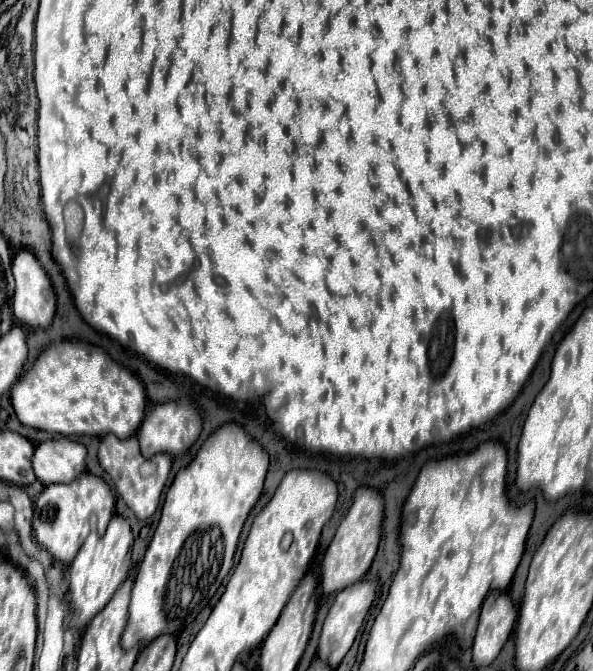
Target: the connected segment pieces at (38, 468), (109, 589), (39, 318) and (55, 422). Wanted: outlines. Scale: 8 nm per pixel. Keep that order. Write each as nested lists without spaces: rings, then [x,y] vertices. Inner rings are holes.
[[[49,439],[37,445],[33,455],[33,471],[43,485],[67,483],[85,471],[85,447],[77,441]]]
[[[113,515],[105,535],[99,537],[97,533],[91,533],[87,541],[81,545],[77,557],[69,565],[69,573],[71,573],[69,595],[71,595],[73,609],[77,613],[79,629],[85,629],[91,617],[95,617],[107,605],[115,589],[125,581],[131,567],[131,557],[129,557],[131,545],[133,545],[133,533],[131,533],[129,521],[123,515]]]
[[[21,249],[13,257],[13,277],[15,277],[15,295],[13,295],[13,315],[21,325],[27,327],[49,327],[55,315],[55,291],[45,275],[39,259],[35,257],[33,251]]]
[[[59,341],[51,343],[33,363],[31,371],[23,373],[11,387],[11,403],[23,425],[33,429],[43,429],[61,435],[97,435],[107,433],[127,439],[133,435],[145,417],[145,387],[137,375],[133,375],[123,365],[117,365],[103,347],[83,343],[83,341]]]

